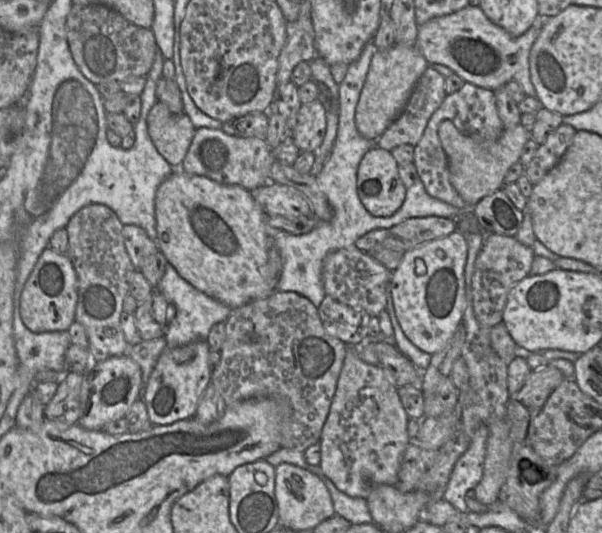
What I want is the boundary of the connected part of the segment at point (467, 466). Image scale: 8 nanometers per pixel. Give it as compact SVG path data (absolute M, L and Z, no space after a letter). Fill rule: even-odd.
M483 424L477 429L469 448L457 460L444 493L443 498L462 513L468 511L468 507L465 503L465 496L467 491L470 489L475 489L483 478L488 434L489 430L487 425Z

